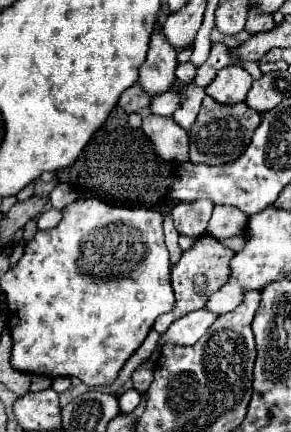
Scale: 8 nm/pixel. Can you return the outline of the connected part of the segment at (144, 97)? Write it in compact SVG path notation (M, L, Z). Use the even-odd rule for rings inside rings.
M136 83L132 85L130 89L126 89L122 95L120 95L120 101L118 105L126 111L126 113L138 113L140 109L146 109L150 105L152 97Z

